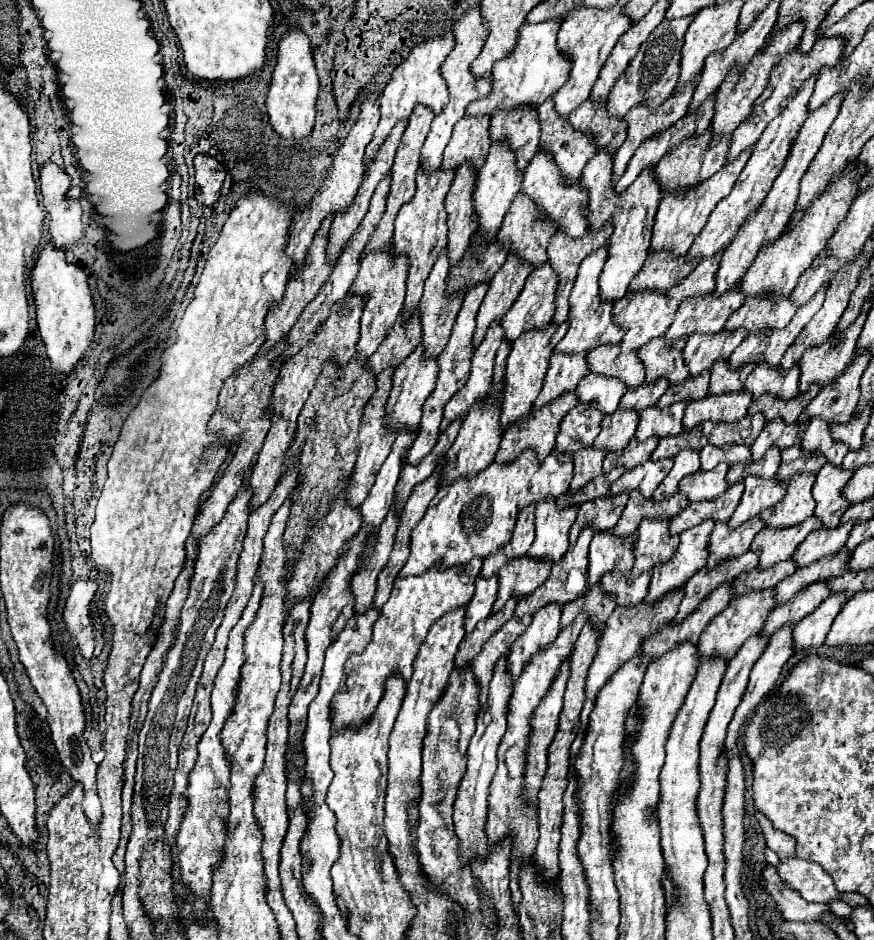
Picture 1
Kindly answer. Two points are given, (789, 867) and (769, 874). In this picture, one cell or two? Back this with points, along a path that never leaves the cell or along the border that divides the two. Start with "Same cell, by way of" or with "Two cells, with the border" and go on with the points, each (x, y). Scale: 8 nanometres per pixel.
Two cells, with the border (777, 868), (781, 883), (786, 888), (798, 892), (806, 902), (828, 903)

